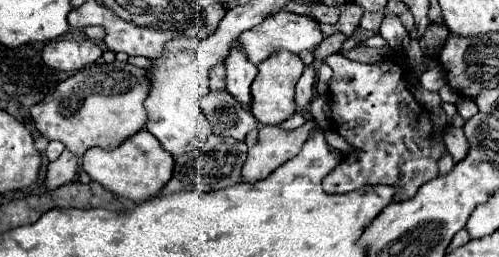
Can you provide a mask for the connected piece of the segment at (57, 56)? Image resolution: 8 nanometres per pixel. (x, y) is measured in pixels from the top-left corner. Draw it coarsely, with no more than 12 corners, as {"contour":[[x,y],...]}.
{"contour":[[55,39],[41,59],[55,71],[79,71],[101,53],[91,39]]}

